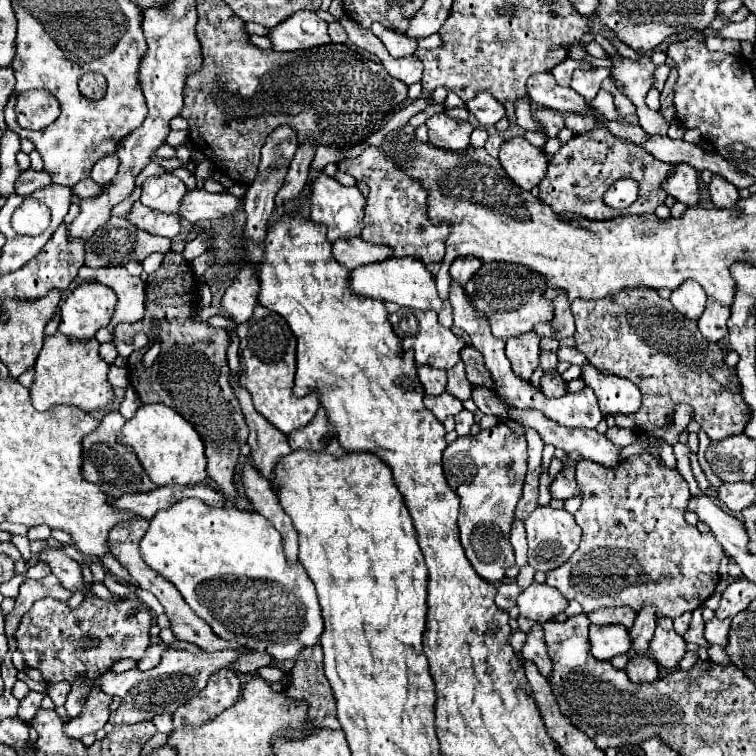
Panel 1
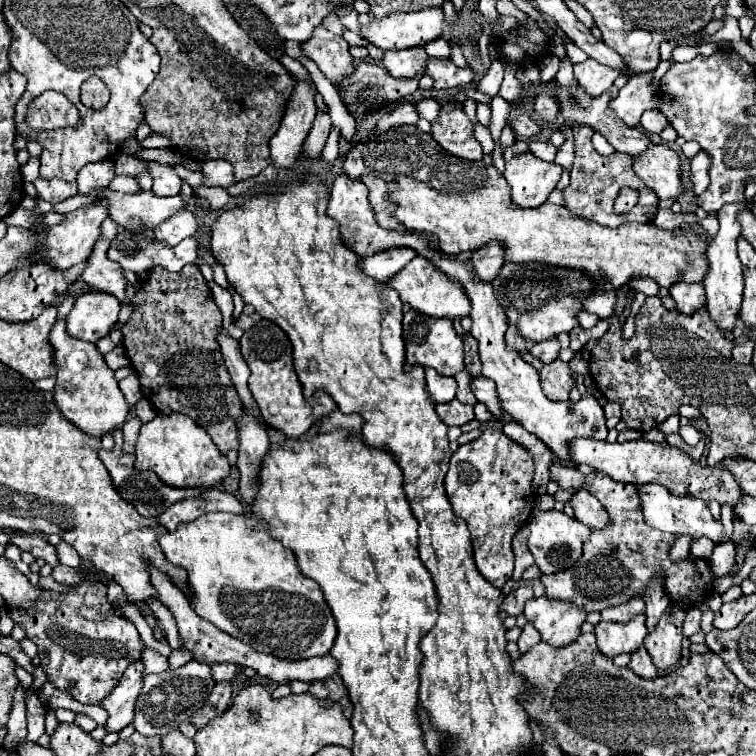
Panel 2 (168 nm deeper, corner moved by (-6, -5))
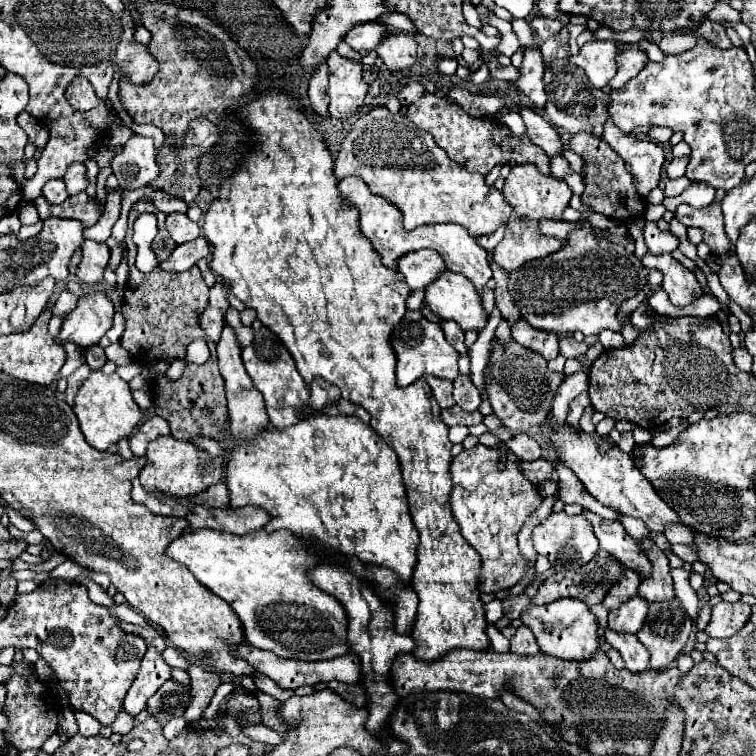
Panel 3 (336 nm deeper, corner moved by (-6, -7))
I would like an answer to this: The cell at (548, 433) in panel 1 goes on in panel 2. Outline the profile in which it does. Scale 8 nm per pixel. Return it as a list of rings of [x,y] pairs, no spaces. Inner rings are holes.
[[[574,439],[570,445],[572,459],[576,463],[586,463],[596,471],[606,473],[614,481],[622,483],[658,483],[664,485],[672,495],[682,497],[696,497],[704,503],[718,501],[720,505],[736,507],[736,501],[744,495],[740,485],[736,483],[734,475],[724,469],[720,463],[718,467],[708,467],[704,463],[696,463],[686,451],[672,447],[668,443],[652,443],[652,441],[628,441],[628,443],[608,443],[608,441],[594,441],[594,439]]]

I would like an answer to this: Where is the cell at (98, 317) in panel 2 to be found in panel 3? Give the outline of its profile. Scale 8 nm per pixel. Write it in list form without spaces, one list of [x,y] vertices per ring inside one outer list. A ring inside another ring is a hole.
[[[92,293],[78,299],[76,309],[64,319],[60,329],[62,341],[72,341],[80,347],[96,345],[112,327],[114,303],[104,293]]]

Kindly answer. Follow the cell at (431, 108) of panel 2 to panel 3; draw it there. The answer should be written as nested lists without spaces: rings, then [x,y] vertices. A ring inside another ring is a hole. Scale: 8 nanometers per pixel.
[[[408,83],[396,97],[400,99],[400,103],[404,105],[404,107],[408,107],[412,101],[418,101],[422,95],[426,93],[426,89],[420,85],[420,83]]]

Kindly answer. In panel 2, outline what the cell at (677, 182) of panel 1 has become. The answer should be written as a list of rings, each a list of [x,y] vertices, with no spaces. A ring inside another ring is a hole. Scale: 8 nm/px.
[[[648,145],[640,157],[634,157],[634,171],[660,199],[676,199],[682,193],[680,159],[668,145]]]

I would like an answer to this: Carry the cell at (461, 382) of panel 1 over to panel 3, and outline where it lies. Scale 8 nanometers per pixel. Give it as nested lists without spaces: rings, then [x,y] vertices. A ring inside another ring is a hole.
[[[458,375],[454,379],[454,401],[464,411],[476,411],[480,405],[480,391],[466,375]]]

